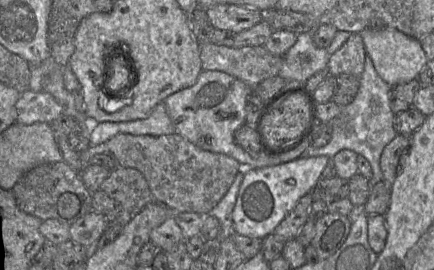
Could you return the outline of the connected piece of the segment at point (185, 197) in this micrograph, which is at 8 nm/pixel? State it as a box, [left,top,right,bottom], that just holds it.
[80,134,242,215]

